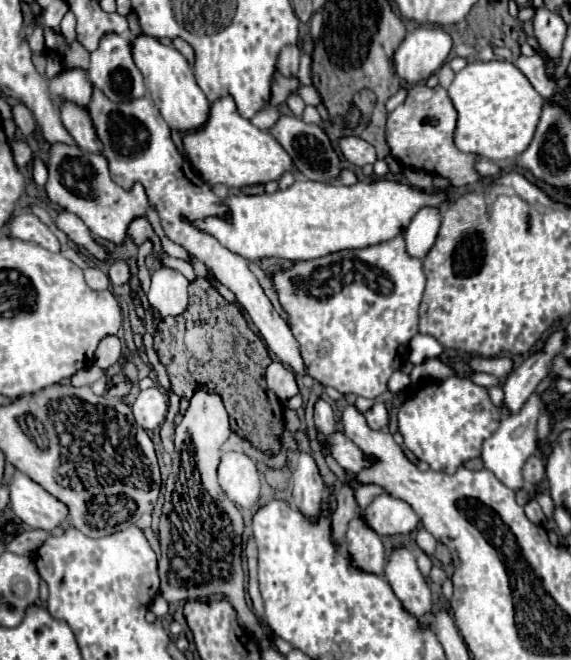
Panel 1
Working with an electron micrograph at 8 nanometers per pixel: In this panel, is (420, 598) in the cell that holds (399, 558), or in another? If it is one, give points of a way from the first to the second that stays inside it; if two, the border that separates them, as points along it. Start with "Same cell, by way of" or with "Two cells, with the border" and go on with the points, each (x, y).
Same cell, by way of (423, 596)

